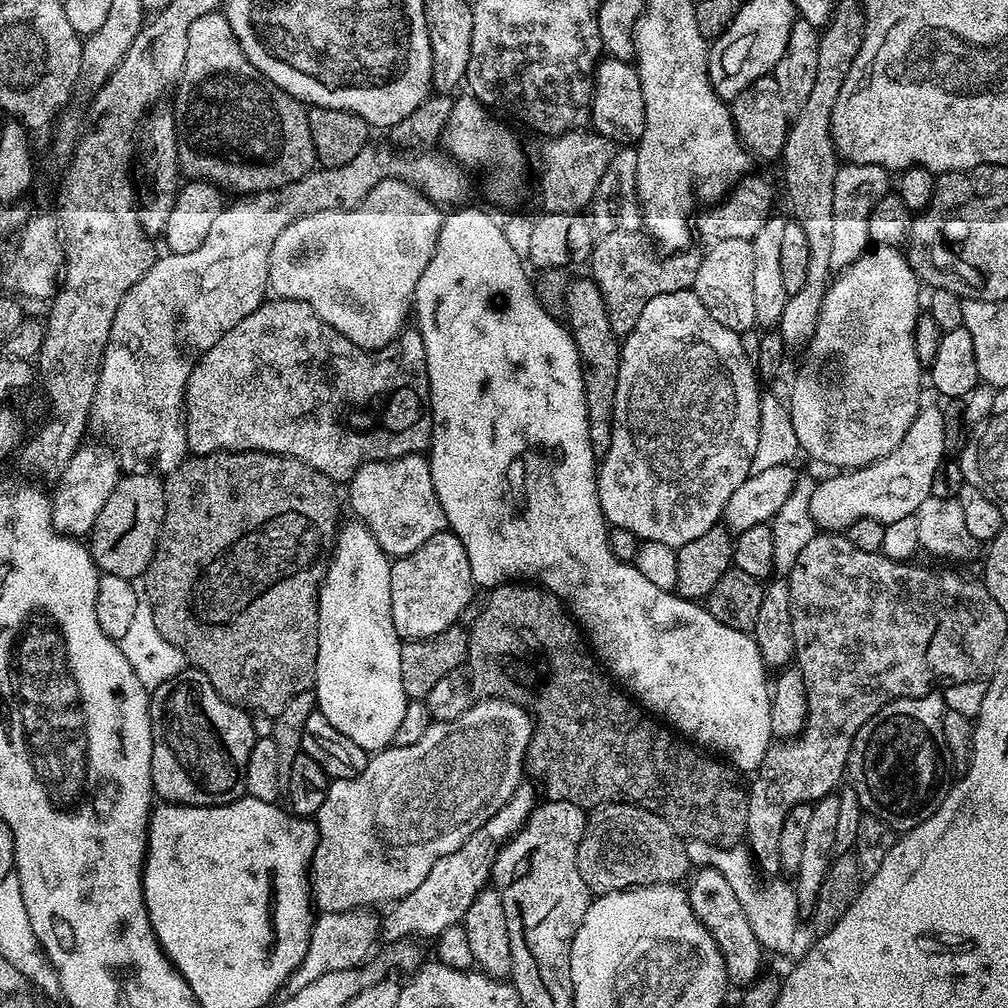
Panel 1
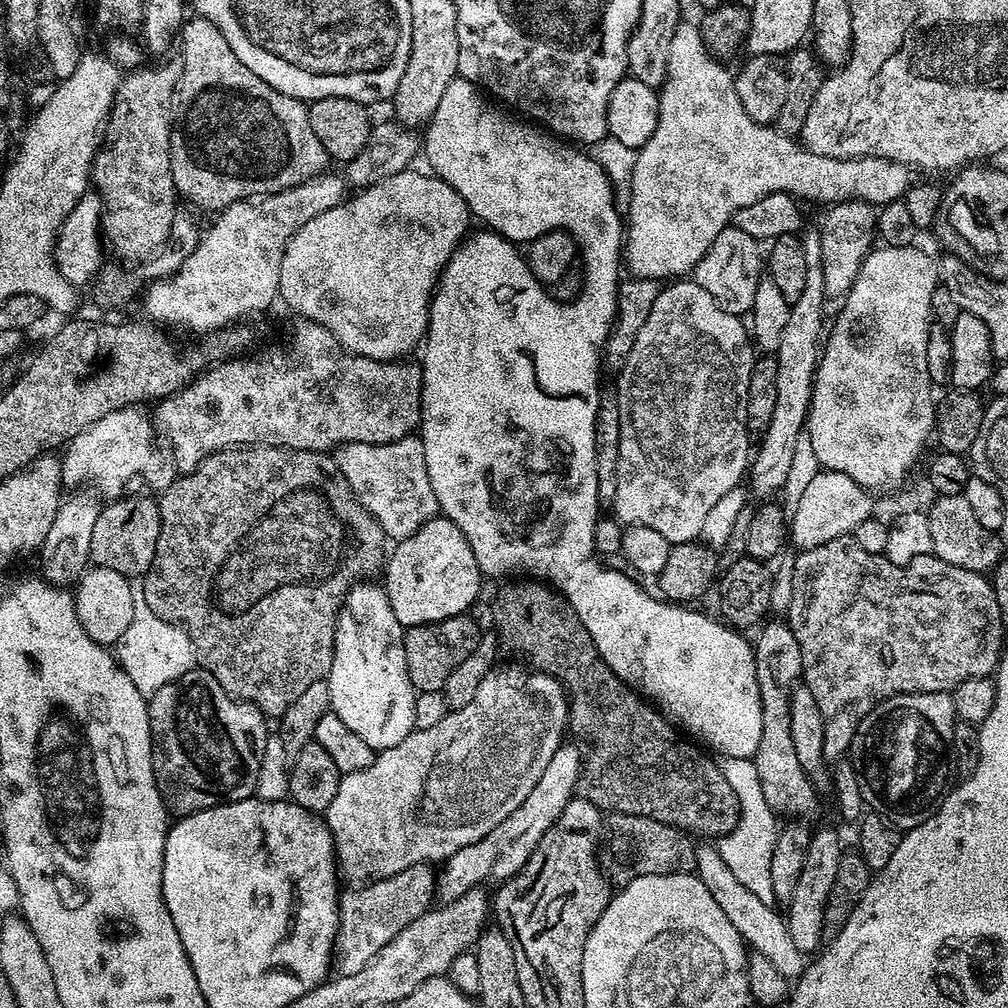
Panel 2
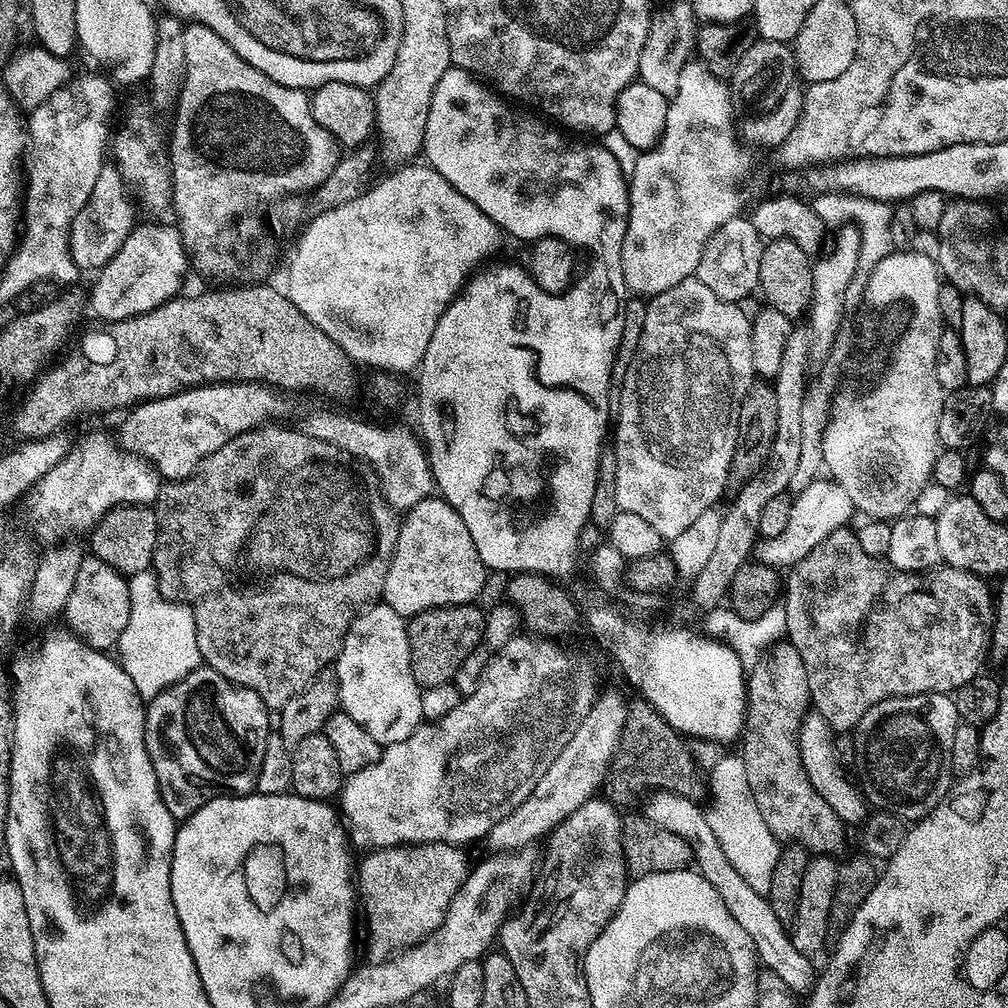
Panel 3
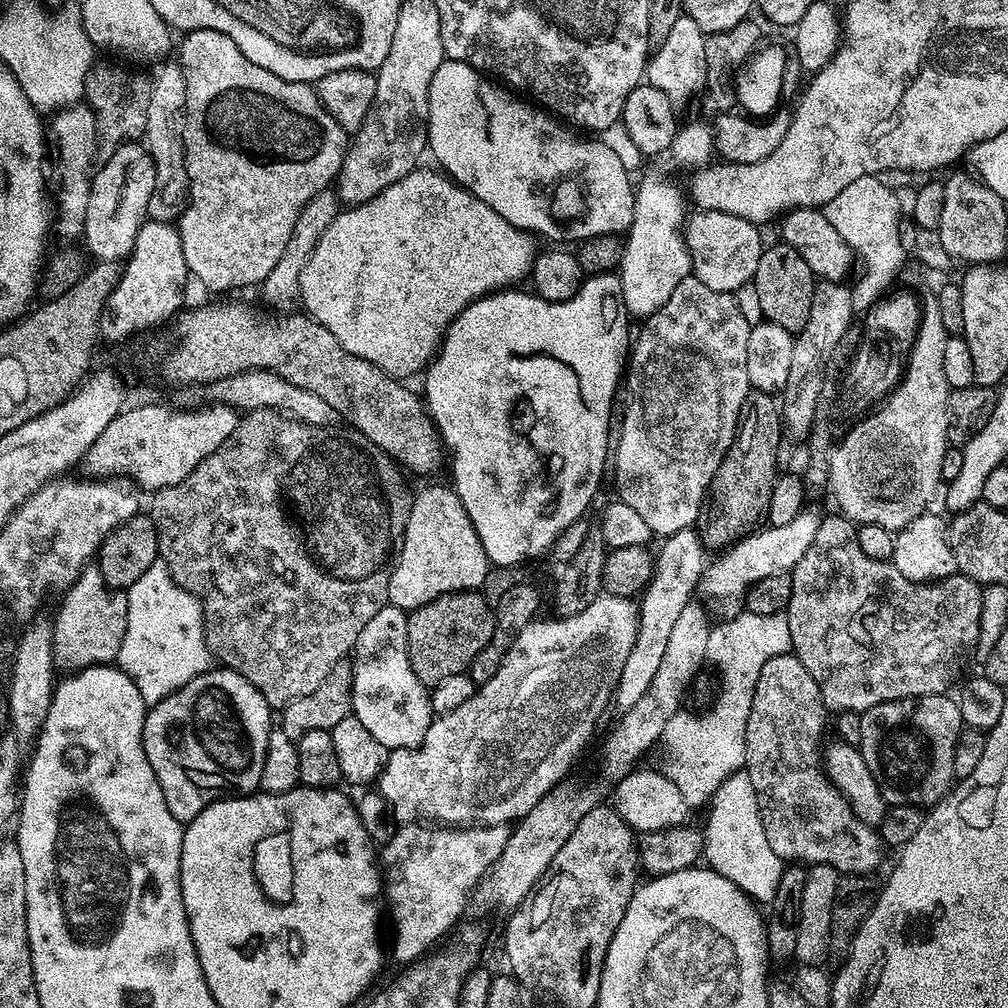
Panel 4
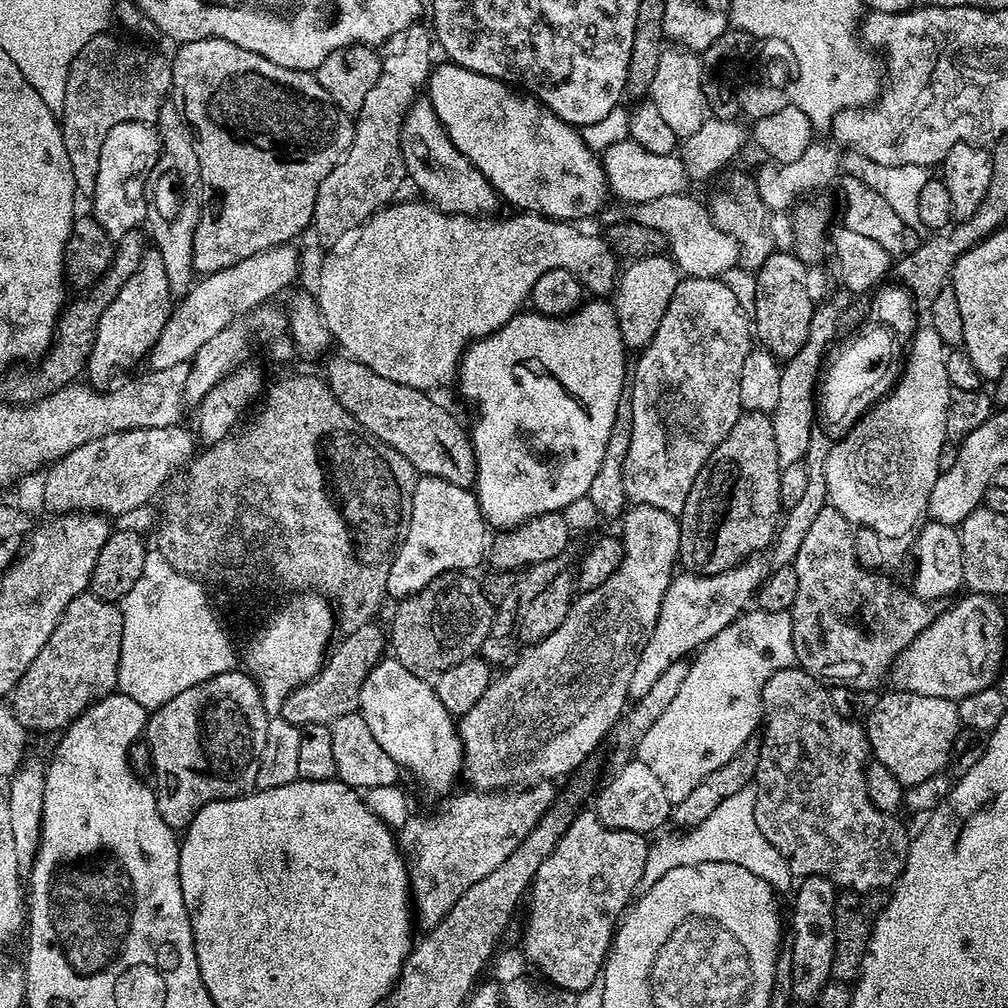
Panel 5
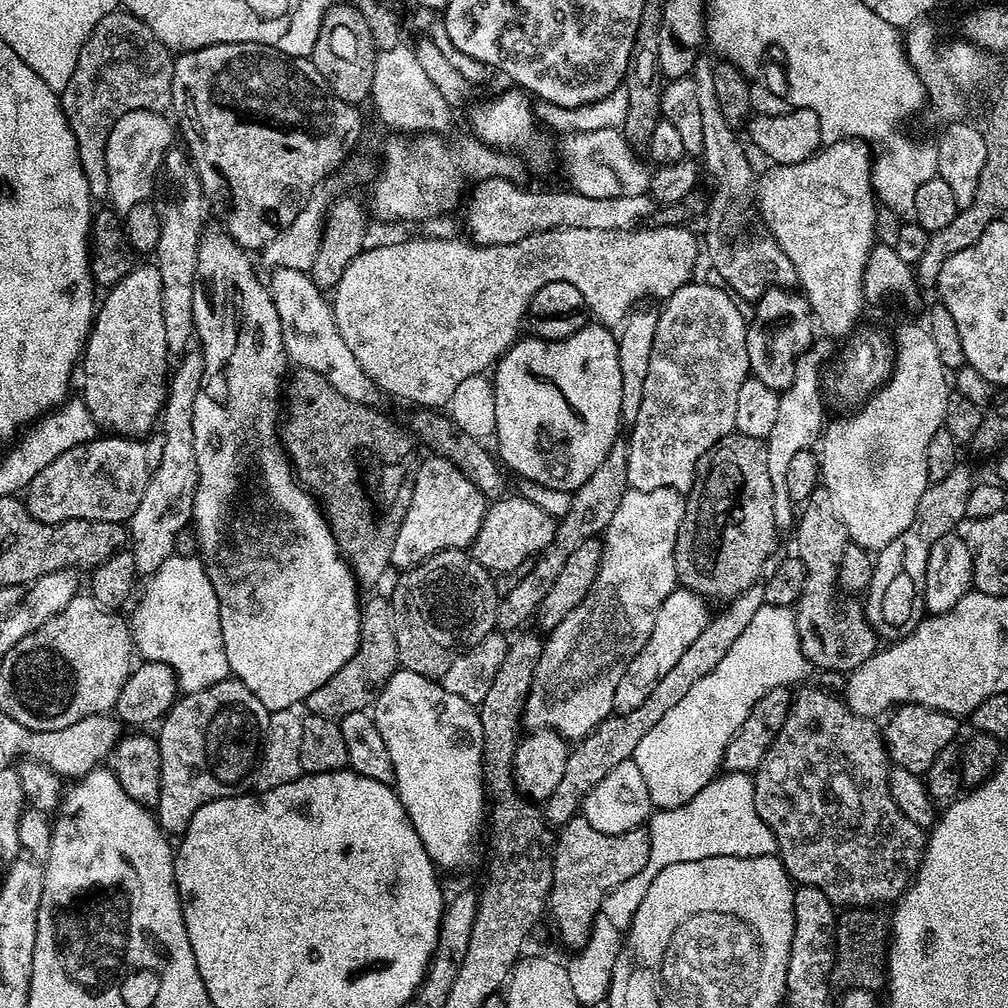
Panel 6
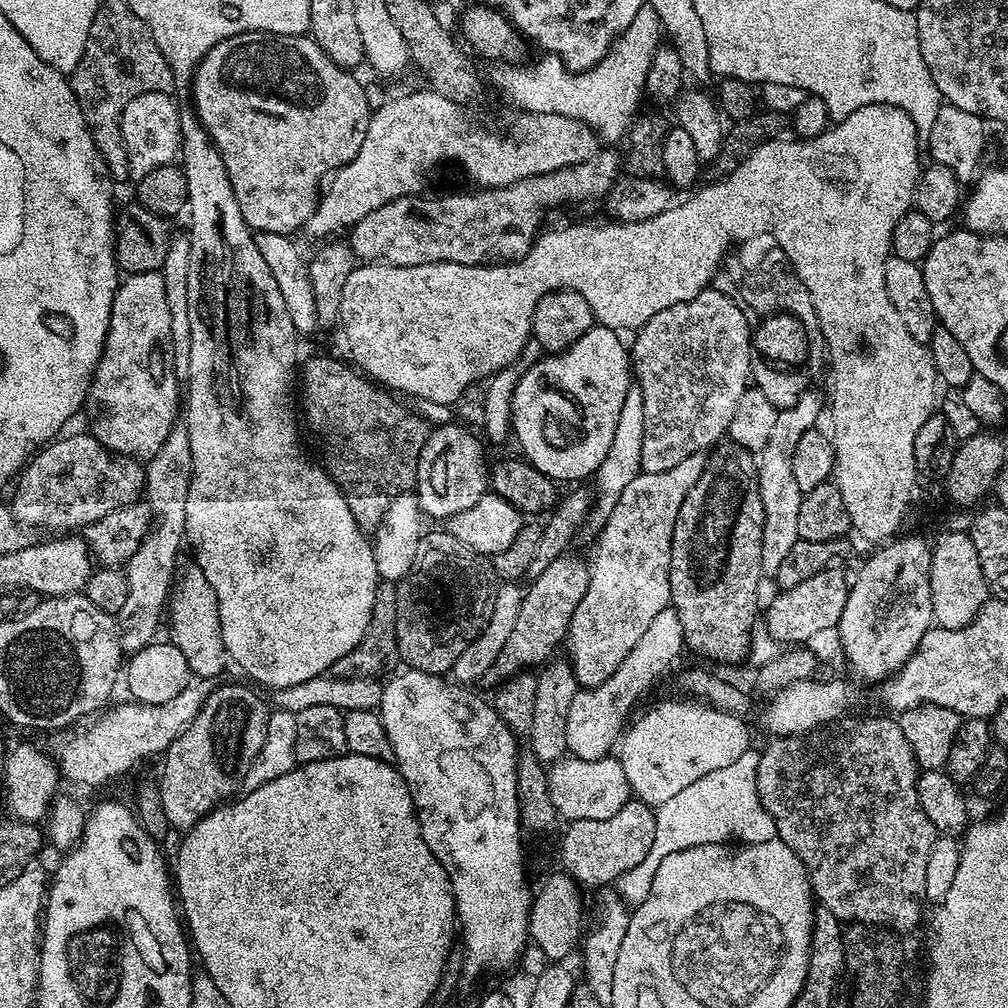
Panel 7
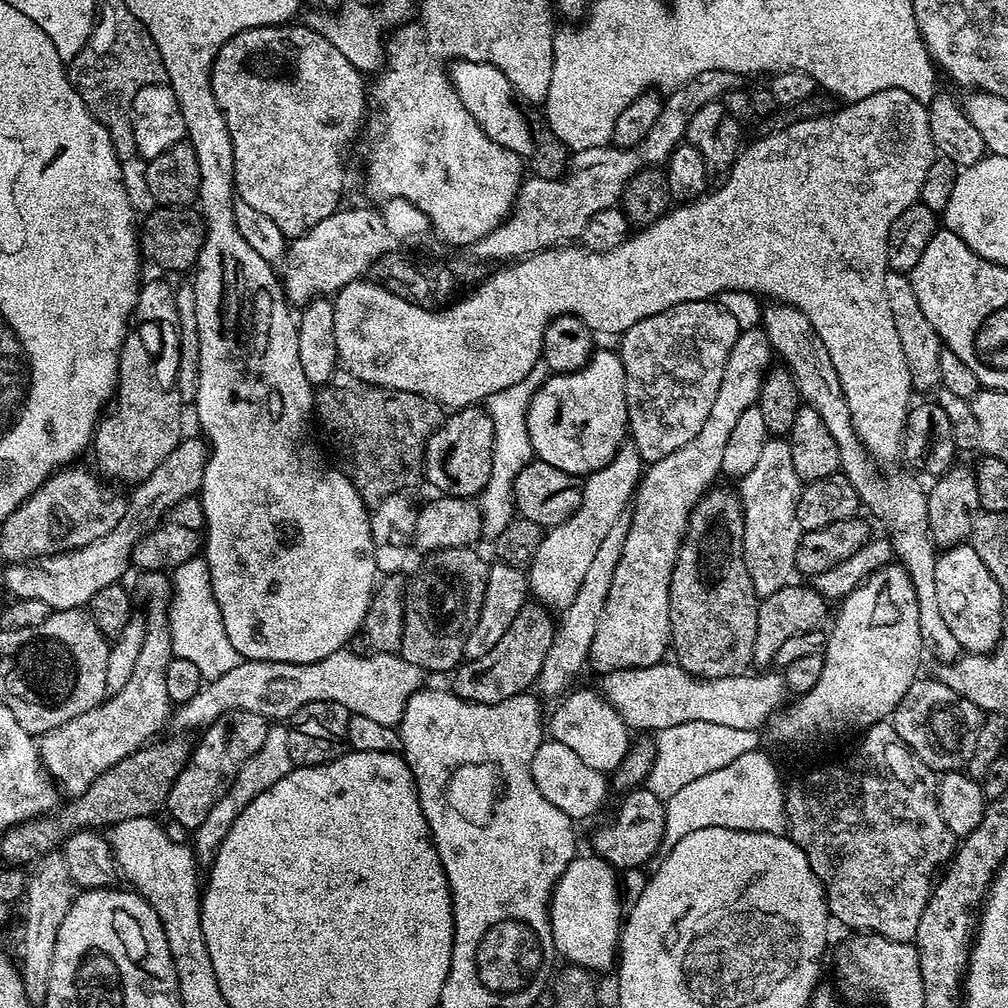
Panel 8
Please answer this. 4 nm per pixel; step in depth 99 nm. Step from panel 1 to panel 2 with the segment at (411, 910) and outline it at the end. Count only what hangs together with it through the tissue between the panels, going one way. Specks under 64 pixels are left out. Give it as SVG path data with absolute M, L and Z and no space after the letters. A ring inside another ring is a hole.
M570 742L563 743L554 758L550 758L546 770L542 770L542 778L538 778L534 790L526 794L526 802L522 802L522 806L518 806L510 818L502 818L502 822L498 822L490 834L478 838L478 842L470 842L470 846L462 846L462 850L443 861L441 868L444 869L438 872L439 899L444 902L457 900L471 888L487 885L487 880L503 882L516 875L530 854L534 854L546 830L554 826L564 807L577 795L581 767L581 749L576 749Z

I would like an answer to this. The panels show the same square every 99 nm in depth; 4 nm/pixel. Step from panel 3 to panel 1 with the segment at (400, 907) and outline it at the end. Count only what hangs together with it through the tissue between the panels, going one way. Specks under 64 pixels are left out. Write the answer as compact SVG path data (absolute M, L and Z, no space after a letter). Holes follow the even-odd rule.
M357 910L354 912L320 912L315 917L310 946L306 950L306 958L302 958L300 964L295 965L292 975L286 985L288 992L302 990L302 986L310 986L322 974L334 974L338 970L350 970L360 968L368 958L368 951L372 948L376 936L381 935L382 920L372 910Z

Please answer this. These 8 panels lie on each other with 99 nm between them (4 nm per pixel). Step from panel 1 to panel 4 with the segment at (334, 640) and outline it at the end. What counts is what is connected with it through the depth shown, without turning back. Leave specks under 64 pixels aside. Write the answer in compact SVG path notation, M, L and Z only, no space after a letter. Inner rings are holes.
M385 604L382 610L378 610L378 614L374 614L374 618L370 618L370 622L366 622L366 626L362 630L362 634L358 634L358 642L354 649L354 657L356 656L356 670L350 678L350 691L352 693L352 711L351 715L358 718L358 722L362 722L362 726L366 726L366 730L370 730L370 734L374 734L374 738L378 738L378 742L382 742L382 746L389 750L393 748L417 748L424 739L428 727L432 725L434 713L432 710L432 702L430 699L429 689L418 678L418 674L414 674L414 670L410 666L410 654L408 653L408 612L403 608L395 608L392 604Z

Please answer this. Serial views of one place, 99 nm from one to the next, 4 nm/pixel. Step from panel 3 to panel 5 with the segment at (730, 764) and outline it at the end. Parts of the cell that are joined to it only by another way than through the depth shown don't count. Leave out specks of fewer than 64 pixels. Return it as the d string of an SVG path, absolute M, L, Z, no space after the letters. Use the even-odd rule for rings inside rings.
M749 786L731 794L701 824L681 831L680 836L664 836L661 840L652 840L646 854L646 870L642 870L642 878L636 887L637 893L644 893L658 882L670 870L678 866L694 866L702 862L734 862L734 866L742 866L750 870L750 874L758 874L777 893L791 889L794 877L790 866L786 866L786 858L766 842L762 830L758 830L758 822L754 822L754 802L756 789Z

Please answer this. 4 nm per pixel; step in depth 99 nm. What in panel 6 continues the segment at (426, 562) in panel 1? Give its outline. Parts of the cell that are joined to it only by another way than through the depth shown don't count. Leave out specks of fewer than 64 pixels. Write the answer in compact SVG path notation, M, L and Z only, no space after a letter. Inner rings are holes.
M432 454L427 458L429 460L419 461L414 494L410 498L406 518L402 518L398 538L394 538L393 569L415 568L422 561L447 548L467 549L482 526L486 498L478 490L478 486L474 486L474 482L444 456Z

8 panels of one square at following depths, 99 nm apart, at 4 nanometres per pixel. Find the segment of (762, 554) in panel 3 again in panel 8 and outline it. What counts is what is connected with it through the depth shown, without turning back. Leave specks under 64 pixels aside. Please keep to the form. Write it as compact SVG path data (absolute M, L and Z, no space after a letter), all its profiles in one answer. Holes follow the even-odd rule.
M575 689L567 693L552 716L548 718L548 734L551 739L562 742L573 750L578 758L591 769L612 772L619 767L630 750L628 744L629 729L621 720L621 716L597 691Z

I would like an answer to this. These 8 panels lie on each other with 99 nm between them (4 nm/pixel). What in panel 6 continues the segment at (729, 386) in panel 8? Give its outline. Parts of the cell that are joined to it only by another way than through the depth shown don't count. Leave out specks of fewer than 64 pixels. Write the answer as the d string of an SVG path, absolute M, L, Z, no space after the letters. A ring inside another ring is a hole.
M628 488L618 505L618 510L615 511L613 518L610 520L608 528L602 533L604 549L602 550L602 562L598 566L598 574L594 578L594 586L590 586L586 598L582 598L582 602L578 602L578 606L574 606L574 610L570 610L570 614L566 614L566 618L562 622L558 622L558 626L551 629L544 640L542 658L538 658L538 666L534 670L534 682L530 686L528 700L524 703L522 724L525 729L536 730L543 726L545 729L557 732L559 736L563 736L569 742L579 742L584 737L589 736L607 716L613 715L615 690L618 687L618 682L626 674L631 659L642 650L642 646L645 646L647 639L650 638L650 632L654 628L655 618L658 615L659 607L662 606L662 602L666 601L671 592L678 588L676 567L674 566L674 546L678 538L678 526L682 522L684 501L685 497L674 488L650 490L649 492L640 492L636 488Z

